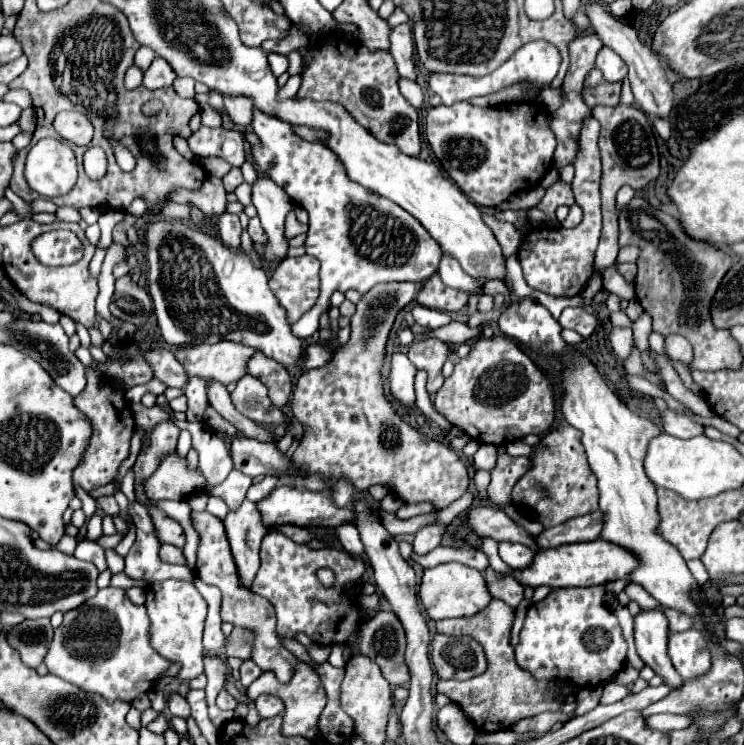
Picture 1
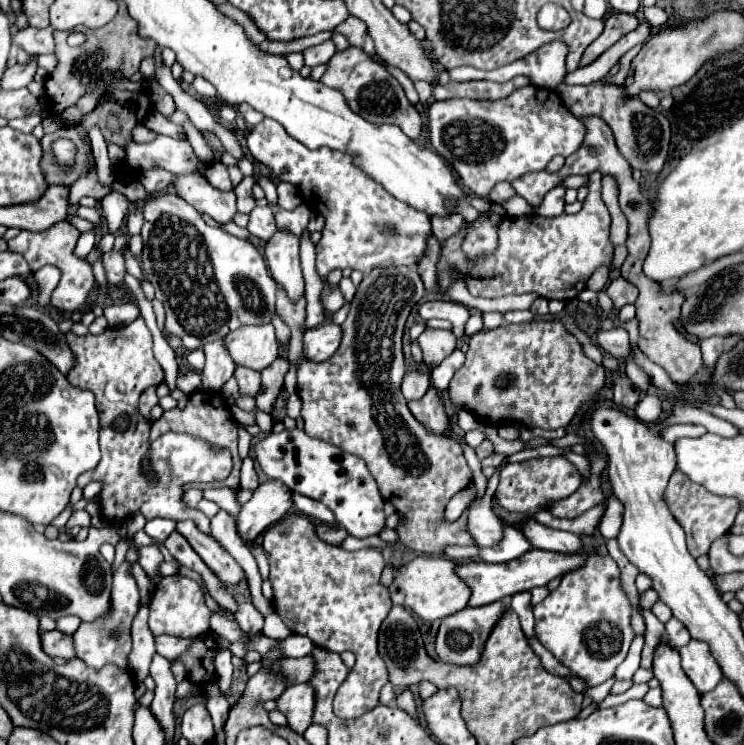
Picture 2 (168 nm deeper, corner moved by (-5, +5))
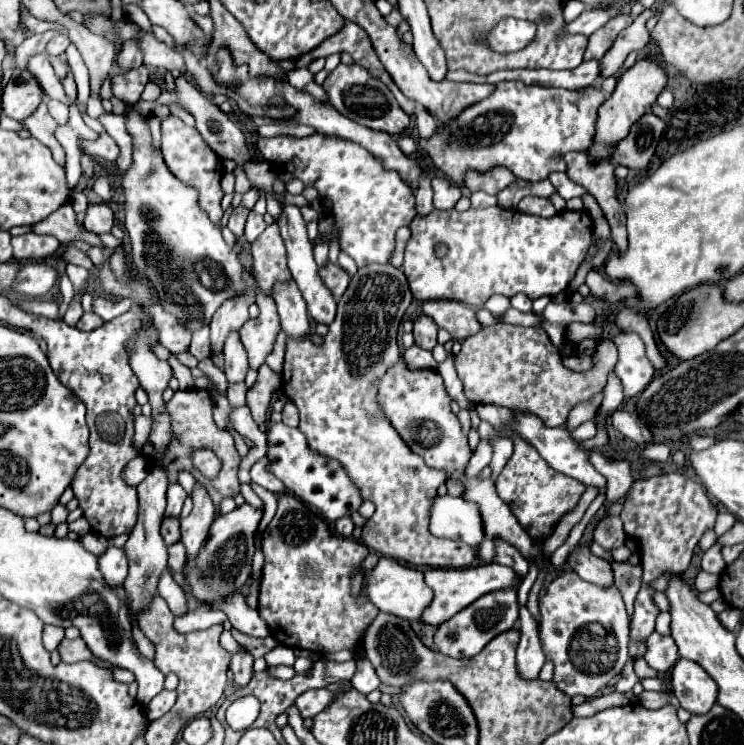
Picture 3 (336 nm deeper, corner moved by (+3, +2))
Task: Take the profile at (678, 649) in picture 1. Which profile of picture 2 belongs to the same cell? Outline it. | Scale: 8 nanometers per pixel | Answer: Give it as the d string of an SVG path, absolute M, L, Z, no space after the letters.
M691 639L685 647L681 647L681 665L691 683L697 687L699 693L707 693L715 689L715 685L721 681L721 667L717 667L717 661L711 657L709 645L701 643L697 639Z

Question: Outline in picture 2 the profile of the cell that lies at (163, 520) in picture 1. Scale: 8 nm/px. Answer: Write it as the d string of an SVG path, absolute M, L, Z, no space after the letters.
M179 521L177 523L177 531L189 541L189 545L195 549L195 553L207 563L207 567L223 583L227 583L229 587L233 587L237 581L245 579L245 573L233 561L233 557L225 549L221 549L221 545L213 537L201 533L191 521Z

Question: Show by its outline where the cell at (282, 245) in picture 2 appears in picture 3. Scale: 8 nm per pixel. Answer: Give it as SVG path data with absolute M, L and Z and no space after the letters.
M293 280L285 284L277 284L273 290L273 300L277 304L283 332L291 338L309 336L309 316L305 300Z

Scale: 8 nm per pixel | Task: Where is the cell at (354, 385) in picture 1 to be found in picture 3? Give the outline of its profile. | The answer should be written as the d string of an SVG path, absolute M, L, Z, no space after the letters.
M369 264L359 268L351 278L349 288L337 306L337 318L329 326L323 346L315 346L309 340L287 340L285 364L283 364L283 392L299 408L299 430L305 434L309 448L317 454L325 454L341 462L351 482L357 484L363 500L375 504L375 514L365 522L361 540L367 548L381 552L398 562L409 562L411 566L429 568L467 568L475 562L473 550L447 538L437 538L429 532L429 506L437 496L437 488L445 482L445 472L429 468L417 454L409 450L395 428L377 410L377 382L393 362L399 360L397 328L403 312L411 304L413 296L403 270L391 264Z

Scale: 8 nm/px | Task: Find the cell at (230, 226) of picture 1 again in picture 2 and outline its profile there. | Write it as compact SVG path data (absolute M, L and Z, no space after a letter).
M179 175L175 179L175 191L197 211L211 215L217 223L229 223L237 213L235 193L211 187L201 175Z

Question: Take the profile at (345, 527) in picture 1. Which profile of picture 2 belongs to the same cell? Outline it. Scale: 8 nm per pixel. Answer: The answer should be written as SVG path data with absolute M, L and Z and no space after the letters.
M293 493L293 501L295 501L295 509L311 519L317 519L317 521L323 521L327 525L339 525L335 515L329 511L329 507L325 507L323 503L317 503L313 499L307 499L305 495L299 495L299 493Z

